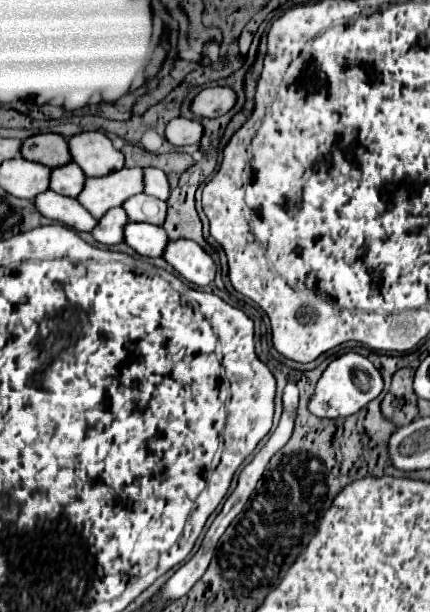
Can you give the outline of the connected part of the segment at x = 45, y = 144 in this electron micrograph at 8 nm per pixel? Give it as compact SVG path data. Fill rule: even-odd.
M36 134L24 140L22 156L26 160L40 162L50 168L58 168L58 166L72 162L66 138L60 134Z

